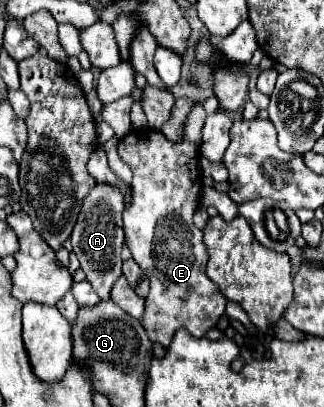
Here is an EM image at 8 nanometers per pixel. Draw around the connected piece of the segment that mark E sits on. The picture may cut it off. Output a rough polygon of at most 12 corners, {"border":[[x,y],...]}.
{"border":[[203,107],[185,137],[139,129],[125,241],[151,281],[143,327],[203,337],[227,299],[205,275]]}

